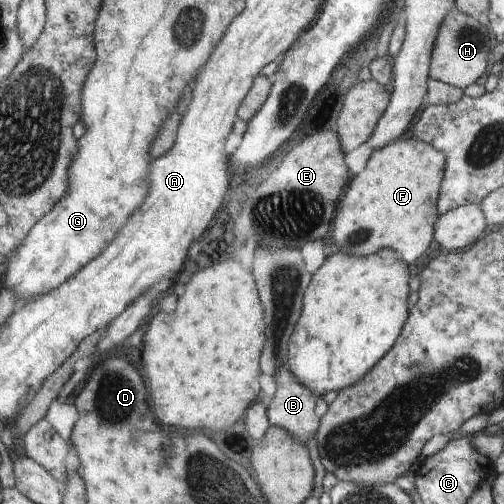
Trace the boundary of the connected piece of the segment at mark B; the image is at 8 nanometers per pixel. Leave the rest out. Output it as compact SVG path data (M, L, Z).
M284 361L284 365L279 368L279 371L276 372L274 377L276 381L276 392L273 395L270 405L267 406L268 420L272 425L286 429L297 441L306 445L306 441L316 434L321 423L321 418L318 417L314 411L317 396L312 391L309 391L309 388L306 388L306 386L290 372L290 369L286 366L286 361Z

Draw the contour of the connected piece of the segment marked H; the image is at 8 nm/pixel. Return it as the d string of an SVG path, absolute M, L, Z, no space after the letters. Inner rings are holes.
M458 9L451 10L441 22L436 40L434 41L429 76L461 89L476 82L488 68L488 54L497 44L489 27L482 25L478 19L464 14Z

